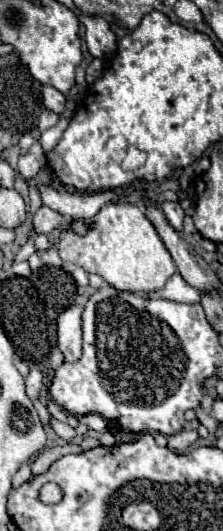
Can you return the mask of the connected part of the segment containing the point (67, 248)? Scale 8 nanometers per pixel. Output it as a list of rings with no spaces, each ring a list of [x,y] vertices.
[[[110,203],[92,219],[96,227],[84,237],[76,233],[64,233],[58,243],[58,253],[62,261],[74,263],[88,273],[102,275],[112,287],[122,291],[160,291],[166,281],[176,273],[176,265],[162,243],[158,231],[146,217],[146,213],[132,203]]]

